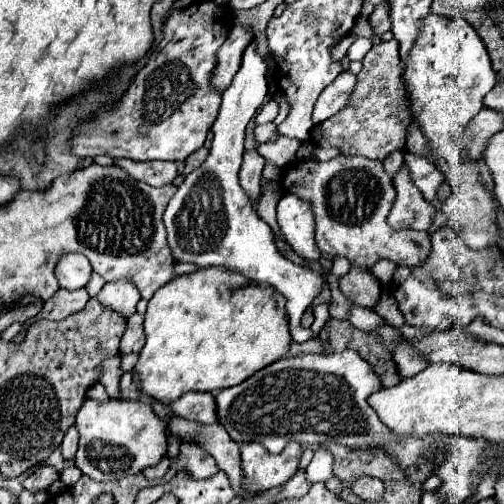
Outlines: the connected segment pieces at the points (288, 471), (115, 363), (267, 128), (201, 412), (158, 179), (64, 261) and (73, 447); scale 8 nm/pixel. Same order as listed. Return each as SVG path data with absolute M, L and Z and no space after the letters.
M291 442L281 454L269 454L261 444L241 444L241 468L243 482L241 488L247 494L265 492L269 488L285 484L295 472L301 458L301 446Z
M115 354L115 356L109 356L101 362L101 376L99 376L99 382L105 386L107 394L111 398L115 398L119 394L119 378L121 378L121 368L119 368L119 362L121 362L121 356Z
M261 124L261 126L255 126L255 142L257 142L257 144L275 140L275 136L277 136L277 126L275 126L275 124Z
M187 392L183 398L179 398L179 402L171 404L171 410L193 422L201 424L217 422L217 404L215 394L211 392Z
M119 158L115 160L127 174L131 174L137 180L143 180L151 186L165 186L171 184L177 176L175 162L135 162Z
M65 254L65 258L61 258L55 270L59 286L65 290L85 288L87 282L91 280L91 274L93 274L91 264L81 254Z
M71 426L69 432L65 434L61 448L63 448L65 460L73 460L73 458L75 458L75 452L77 452L77 448L79 448L79 432L77 432L75 426Z

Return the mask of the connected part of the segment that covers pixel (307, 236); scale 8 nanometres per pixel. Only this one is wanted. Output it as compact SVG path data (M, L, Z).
M283 194L277 204L277 222L289 246L305 260L319 262L321 252L315 244L315 216L309 202L297 194Z

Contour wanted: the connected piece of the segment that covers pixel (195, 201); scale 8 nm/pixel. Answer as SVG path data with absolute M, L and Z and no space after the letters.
M253 40L243 54L239 72L233 76L233 82L221 98L221 108L211 128L215 138L209 148L209 156L201 166L185 176L169 200L163 220L169 234L169 246L177 262L193 262L199 268L227 268L231 272L243 274L249 280L255 280L257 284L269 284L279 290L287 300L291 338L301 344L315 338L310 329L301 327L301 314L323 290L323 280L317 272L301 268L279 254L275 246L275 232L257 216L249 196L239 184L245 126L257 114L267 96L265 70L265 62L255 52Z

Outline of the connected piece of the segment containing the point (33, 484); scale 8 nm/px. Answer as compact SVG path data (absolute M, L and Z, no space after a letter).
M41 466L23 480L23 488L29 492L47 492L57 478L59 472L53 466Z

